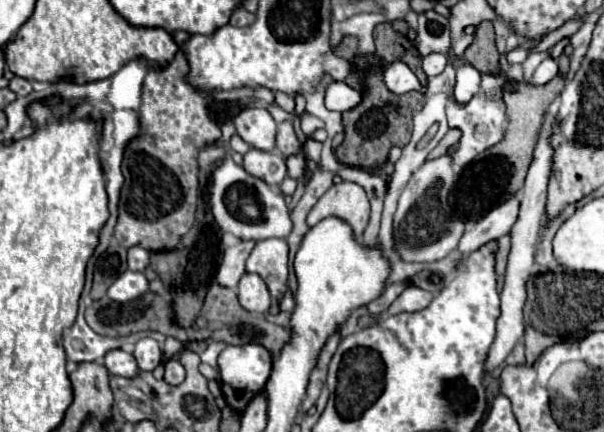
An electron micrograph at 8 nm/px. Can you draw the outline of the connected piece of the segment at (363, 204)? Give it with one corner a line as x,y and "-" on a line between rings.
355,182
333,184
313,206
307,224
313,226
325,216
339,216
351,224
357,238
361,238
369,220
369,200
365,190

